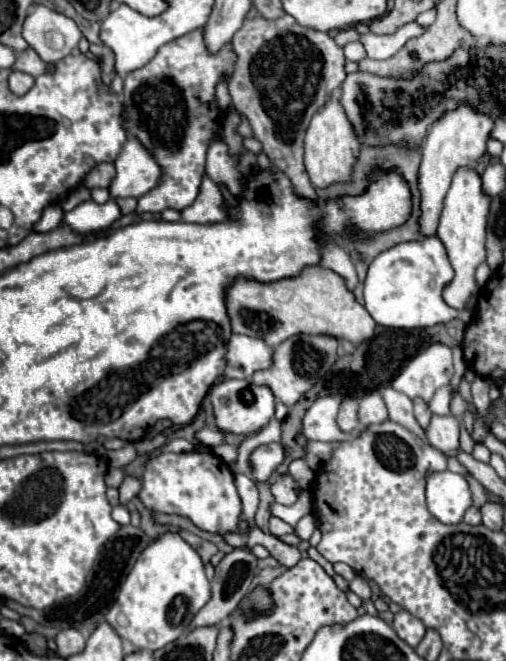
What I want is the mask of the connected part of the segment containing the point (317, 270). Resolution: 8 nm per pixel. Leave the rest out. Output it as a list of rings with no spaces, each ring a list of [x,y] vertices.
[[[304,266],[298,276],[274,282],[236,278],[226,288],[226,312],[232,332],[262,338],[270,342],[270,346],[278,346],[294,334],[326,334],[358,344],[370,340],[376,328],[366,308],[342,286],[342,278],[320,266]]]

